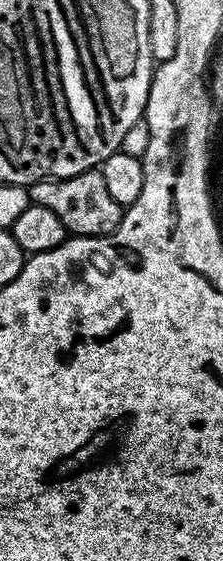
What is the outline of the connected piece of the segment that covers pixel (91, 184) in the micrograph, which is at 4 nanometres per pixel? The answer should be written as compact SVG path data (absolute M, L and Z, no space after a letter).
M100 169L84 170L70 178L44 178L41 182L32 183L28 191L30 203L47 208L59 216L59 220L63 220L63 228L70 235L103 238L106 234L114 234L121 223L123 208L111 196Z

